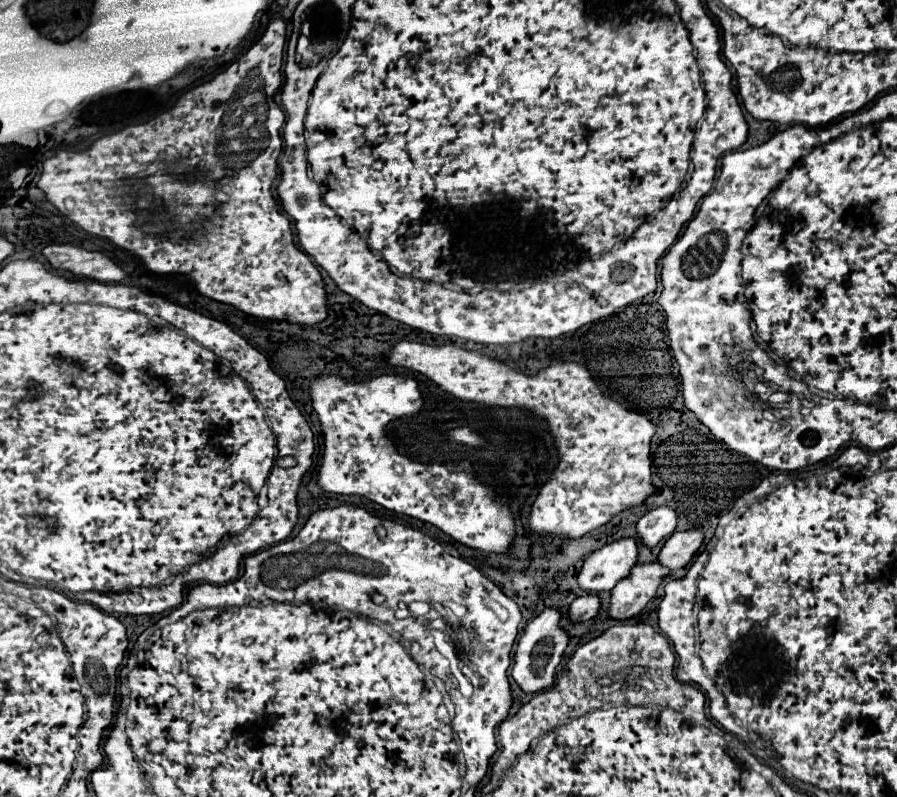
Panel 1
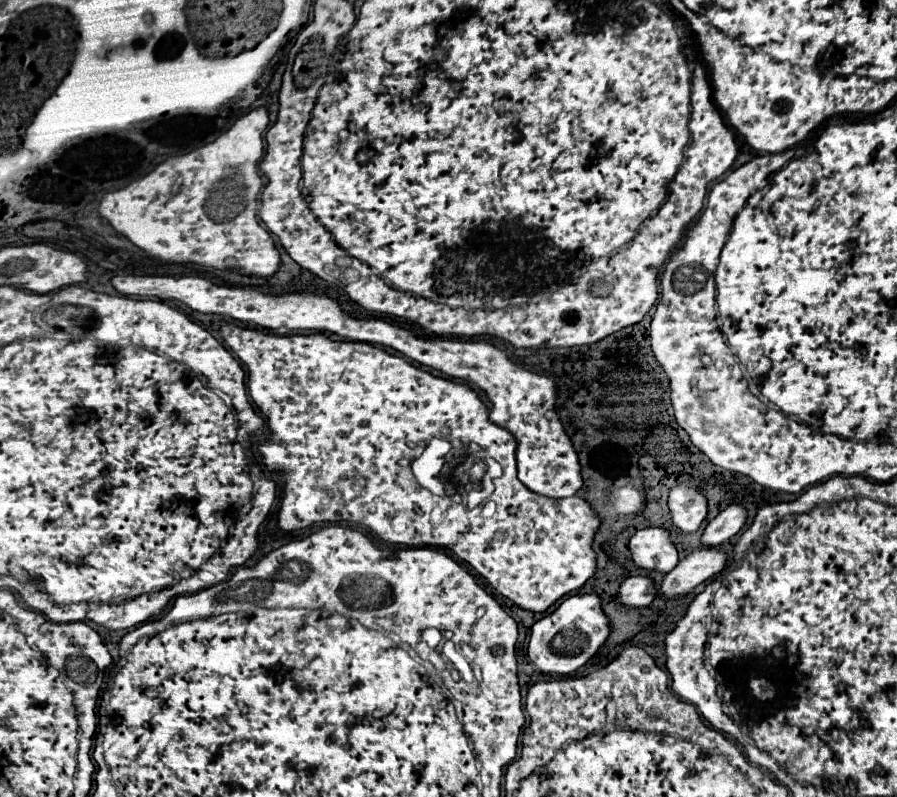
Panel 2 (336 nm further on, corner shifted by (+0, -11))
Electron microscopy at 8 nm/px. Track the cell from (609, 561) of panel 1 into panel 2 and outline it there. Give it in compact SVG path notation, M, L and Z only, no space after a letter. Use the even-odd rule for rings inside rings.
M664 528L638 530L628 544L632 564L646 572L670 572L678 564L678 552Z

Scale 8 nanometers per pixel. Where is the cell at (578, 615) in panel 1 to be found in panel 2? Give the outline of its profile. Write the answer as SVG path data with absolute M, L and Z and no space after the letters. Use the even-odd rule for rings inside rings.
M632 576L620 584L616 602L620 606L638 608L638 606L648 606L656 594L658 594L658 588L652 584L652 580L648 580L646 576Z

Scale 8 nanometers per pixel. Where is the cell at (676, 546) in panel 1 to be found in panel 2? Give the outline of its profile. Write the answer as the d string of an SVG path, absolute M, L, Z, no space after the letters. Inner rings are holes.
M728 506L714 520L710 520L702 532L702 544L716 548L722 542L730 540L746 522L746 510L742 506Z

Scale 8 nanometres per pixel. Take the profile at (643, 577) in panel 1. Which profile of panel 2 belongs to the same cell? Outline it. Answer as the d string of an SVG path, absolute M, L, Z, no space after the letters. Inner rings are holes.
M702 548L678 562L678 566L664 574L658 590L664 598L678 598L692 592L698 584L712 578L724 568L726 556L718 548Z

